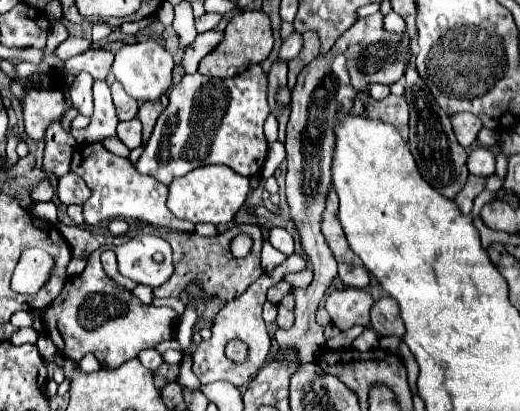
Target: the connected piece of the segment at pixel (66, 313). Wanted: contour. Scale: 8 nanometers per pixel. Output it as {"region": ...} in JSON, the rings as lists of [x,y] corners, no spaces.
{"region":[[[103,247],[97,249],[89,257],[89,263],[87,263],[87,267],[81,275],[75,275],[75,277],[67,279],[59,297],[49,303],[47,313],[45,313],[45,329],[47,329],[49,337],[53,339],[55,347],[65,349],[69,357],[81,359],[85,353],[93,353],[99,359],[99,363],[107,365],[109,369],[115,369],[115,367],[123,365],[125,361],[133,359],[139,351],[153,349],[161,341],[173,339],[175,337],[175,327],[177,327],[175,325],[177,313],[173,309],[167,309],[167,307],[149,307],[149,305],[141,303],[131,291],[119,287],[113,279],[109,279],[105,275],[105,271],[101,269],[101,261],[99,261],[101,251],[103,251]]]}

